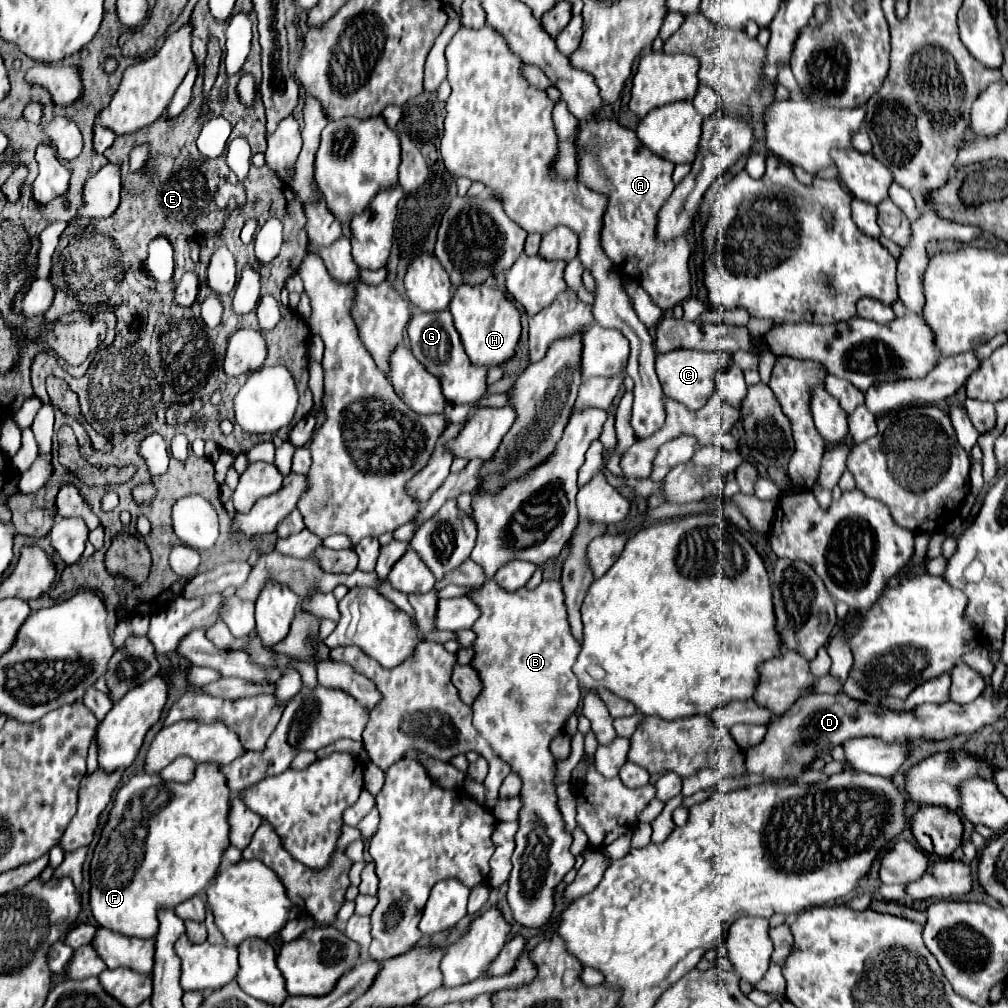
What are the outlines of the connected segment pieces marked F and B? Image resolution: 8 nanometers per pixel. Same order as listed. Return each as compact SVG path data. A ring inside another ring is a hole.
M199 764L195 770L195 778L191 780L191 784L175 784L175 782L163 782L161 776L151 776L151 774L135 774L133 778L129 778L129 782L125 786L119 788L113 808L109 810L107 822L101 830L101 838L93 850L93 858L91 858L91 866L89 866L89 876L91 876L91 890L89 890L89 904L91 904L91 912L95 916L95 920L105 926L105 928L113 928L119 930L127 936L137 936L137 938L153 938L157 934L157 910L159 908L175 908L177 904L181 904L183 900L189 900L195 894L201 894L203 888L207 886L207 880L211 880L211 876L215 876L215 868L219 868L221 862L221 854L223 850L229 846L229 824L227 824L227 812L229 812L229 798L231 792L227 790L227 784L223 780L223 774L219 772L217 764Z
M487 580L485 586L471 590L467 596L481 610L479 620L471 626L477 634L471 666L483 686L471 704L473 726L523 782L519 794L523 806L517 818L519 830L515 834L507 900L521 926L541 928L551 920L557 884L575 864L575 856L569 852L573 836L565 832L557 806L553 782L557 766L549 744L561 734L567 718L579 706L581 690L571 666L577 660L581 644L571 634L559 580L543 580L537 590L521 588L517 592L507 592L493 580ZM561 674L569 678L563 696L557 694Z

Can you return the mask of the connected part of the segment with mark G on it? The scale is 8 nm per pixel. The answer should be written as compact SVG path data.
M415 312L409 326L407 334L411 338L411 350L413 356L433 374L439 378L443 394L447 402L451 404L467 404L475 402L481 398L487 390L485 378L487 378L487 368L475 368L469 364L469 356L463 350L463 344L459 340L459 334L453 326L453 318L449 312Z

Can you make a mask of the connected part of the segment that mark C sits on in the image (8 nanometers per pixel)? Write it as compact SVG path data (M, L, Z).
M673 350L657 356L655 370L663 386L665 396L681 402L689 410L697 410L711 396L715 386L715 372L729 366L729 356L725 352L695 352L695 350Z

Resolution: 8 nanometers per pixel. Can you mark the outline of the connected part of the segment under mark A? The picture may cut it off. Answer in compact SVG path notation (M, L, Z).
M591 116L589 120L579 122L573 142L577 148L575 180L607 196L607 210L601 228L603 252L615 268L627 270L627 274L645 288L659 308L671 310L675 304L683 302L691 290L687 268L691 248L687 240L681 238L671 244L659 244L655 236L657 212L675 188L671 180L675 166L645 148L639 148L635 132L623 128L611 118Z

